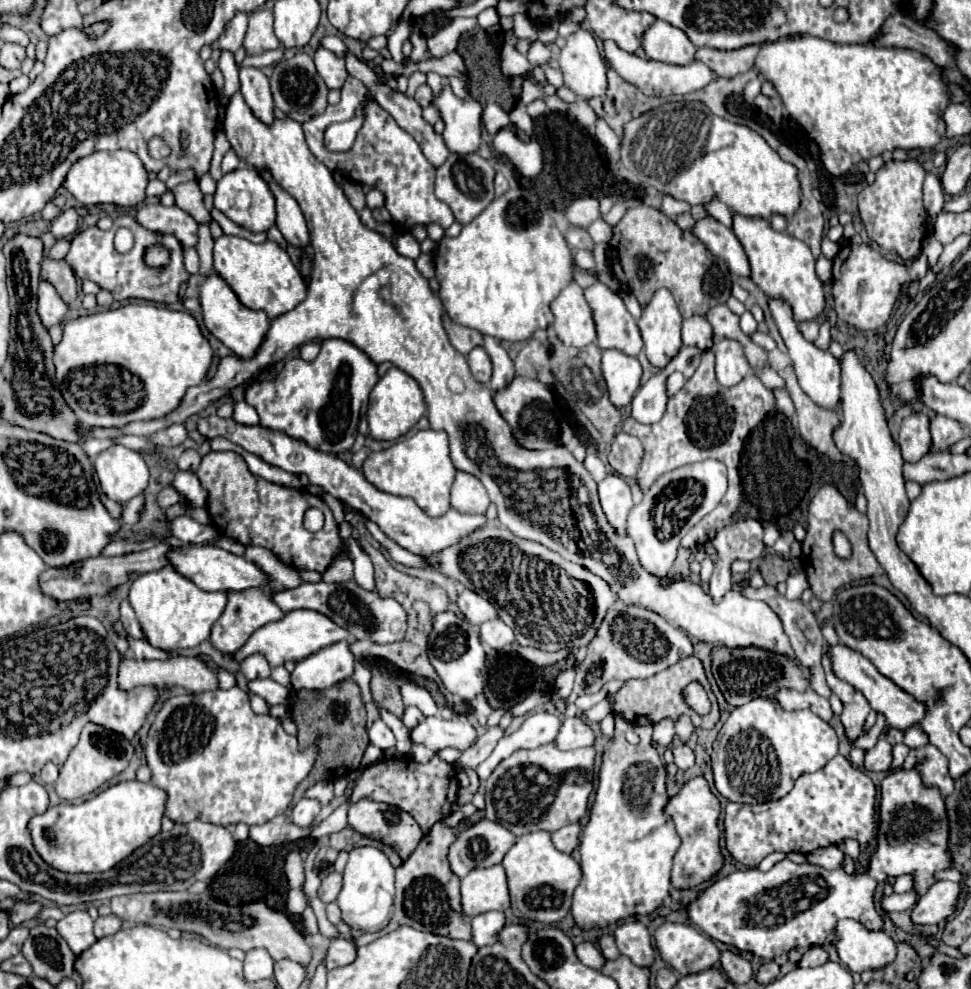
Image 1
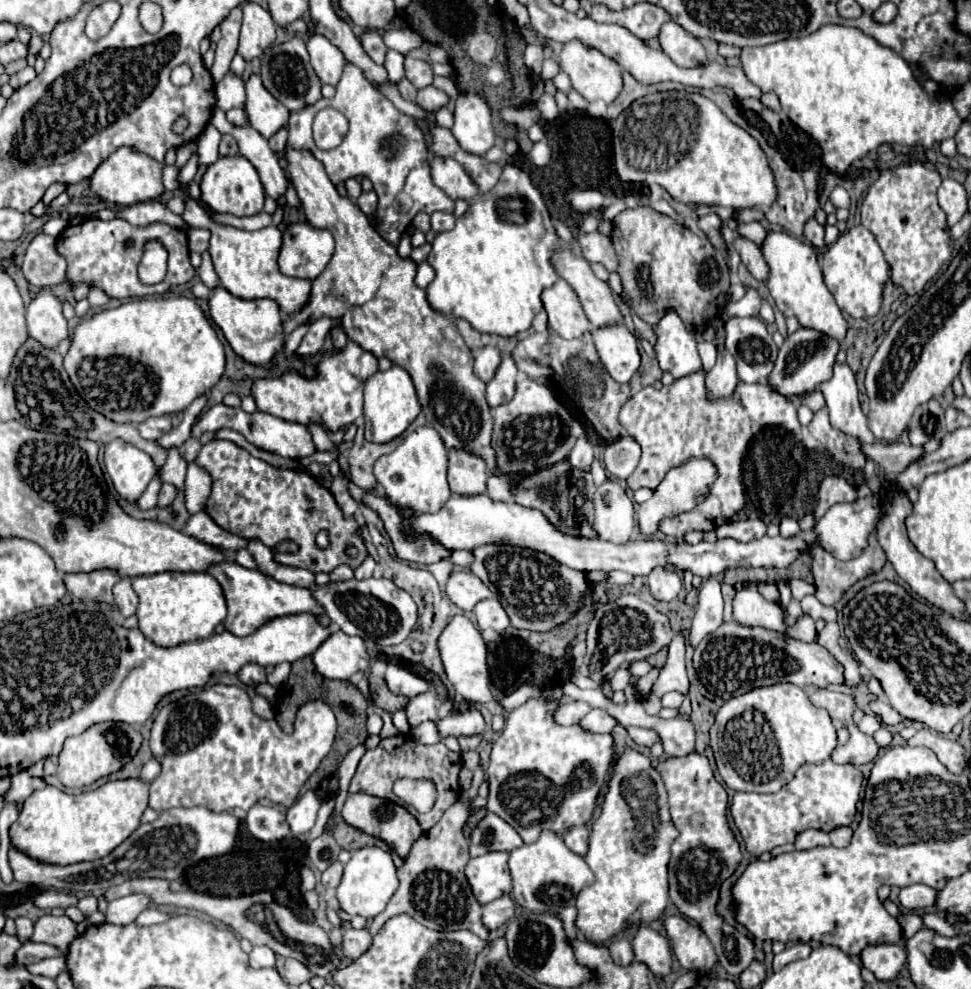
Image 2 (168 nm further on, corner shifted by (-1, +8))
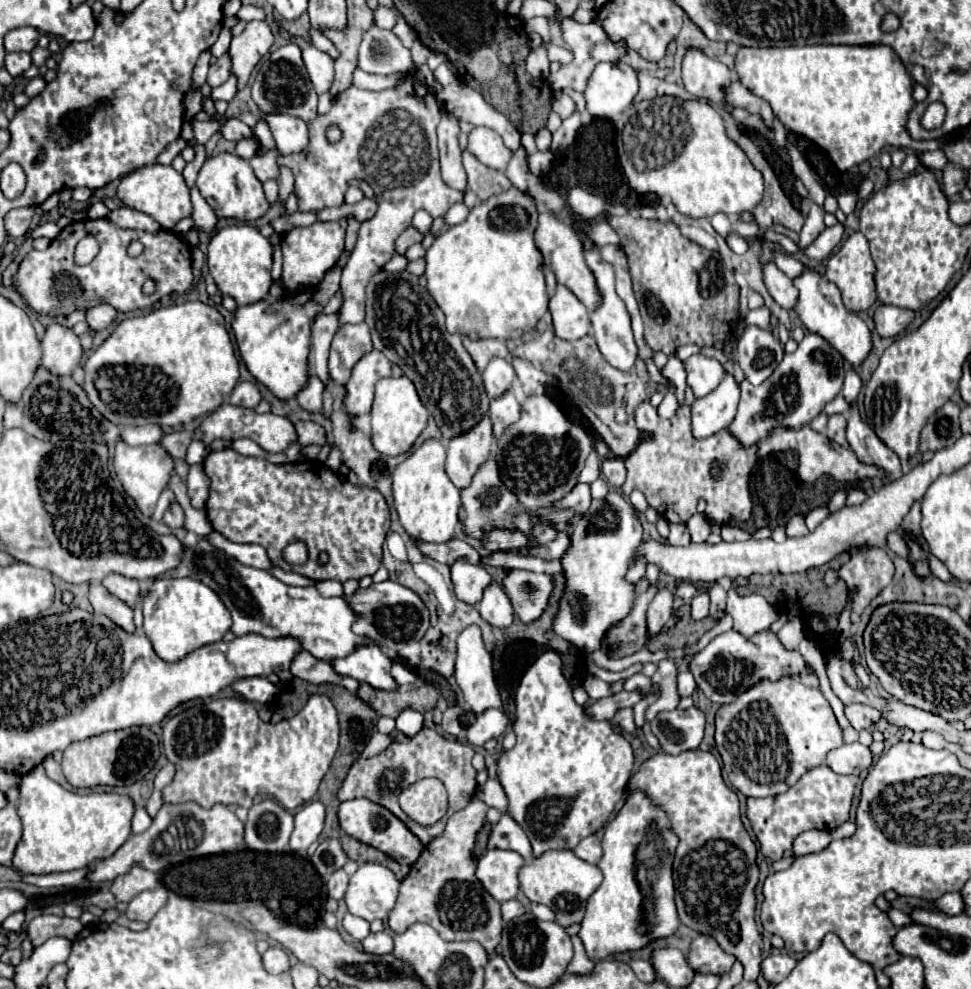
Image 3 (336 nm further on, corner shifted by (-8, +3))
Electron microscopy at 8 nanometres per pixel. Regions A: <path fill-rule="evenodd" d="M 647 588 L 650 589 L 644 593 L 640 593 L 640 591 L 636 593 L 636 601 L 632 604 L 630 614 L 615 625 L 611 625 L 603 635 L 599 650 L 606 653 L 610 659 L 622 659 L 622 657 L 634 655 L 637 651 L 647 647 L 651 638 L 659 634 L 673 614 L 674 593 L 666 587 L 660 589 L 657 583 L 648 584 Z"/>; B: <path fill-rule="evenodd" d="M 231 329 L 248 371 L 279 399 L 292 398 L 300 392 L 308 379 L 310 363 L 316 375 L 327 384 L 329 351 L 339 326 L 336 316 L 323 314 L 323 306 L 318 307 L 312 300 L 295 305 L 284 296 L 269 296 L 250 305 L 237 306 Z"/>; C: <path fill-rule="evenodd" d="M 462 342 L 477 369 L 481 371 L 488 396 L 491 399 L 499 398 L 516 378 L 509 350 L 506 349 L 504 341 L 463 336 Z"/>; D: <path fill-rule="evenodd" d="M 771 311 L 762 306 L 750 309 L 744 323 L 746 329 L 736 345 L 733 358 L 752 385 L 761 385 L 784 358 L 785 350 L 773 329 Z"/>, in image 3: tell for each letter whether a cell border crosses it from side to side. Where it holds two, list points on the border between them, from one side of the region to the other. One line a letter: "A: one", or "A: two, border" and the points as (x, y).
A: two, border (658, 587), (646, 610), (647, 631), (652, 636)
B: two, border (322, 312), (316, 313), (310, 322), (310, 362)
C: two, border (509, 357), (494, 356), (482, 372)
D: two, border (746, 325), (755, 324), (761, 328), (772, 329)

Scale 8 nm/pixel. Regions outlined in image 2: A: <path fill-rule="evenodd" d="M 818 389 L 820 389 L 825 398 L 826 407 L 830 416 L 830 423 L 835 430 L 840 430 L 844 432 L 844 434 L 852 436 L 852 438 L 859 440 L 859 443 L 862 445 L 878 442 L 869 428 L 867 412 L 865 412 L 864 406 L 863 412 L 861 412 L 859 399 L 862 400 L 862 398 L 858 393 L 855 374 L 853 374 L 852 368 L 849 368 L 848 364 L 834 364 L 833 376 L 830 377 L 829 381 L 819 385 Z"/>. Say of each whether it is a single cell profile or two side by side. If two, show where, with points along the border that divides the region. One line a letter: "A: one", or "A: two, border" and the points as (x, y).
A: one

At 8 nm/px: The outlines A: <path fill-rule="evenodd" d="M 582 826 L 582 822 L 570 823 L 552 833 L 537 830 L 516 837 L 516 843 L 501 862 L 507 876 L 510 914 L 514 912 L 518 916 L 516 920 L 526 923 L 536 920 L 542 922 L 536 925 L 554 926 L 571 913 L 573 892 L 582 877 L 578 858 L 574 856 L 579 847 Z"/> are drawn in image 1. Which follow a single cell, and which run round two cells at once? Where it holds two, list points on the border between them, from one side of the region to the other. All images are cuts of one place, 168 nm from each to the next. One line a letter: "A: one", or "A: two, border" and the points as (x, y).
A: two, border (551, 833), (551, 842), (561, 851), (573, 855)

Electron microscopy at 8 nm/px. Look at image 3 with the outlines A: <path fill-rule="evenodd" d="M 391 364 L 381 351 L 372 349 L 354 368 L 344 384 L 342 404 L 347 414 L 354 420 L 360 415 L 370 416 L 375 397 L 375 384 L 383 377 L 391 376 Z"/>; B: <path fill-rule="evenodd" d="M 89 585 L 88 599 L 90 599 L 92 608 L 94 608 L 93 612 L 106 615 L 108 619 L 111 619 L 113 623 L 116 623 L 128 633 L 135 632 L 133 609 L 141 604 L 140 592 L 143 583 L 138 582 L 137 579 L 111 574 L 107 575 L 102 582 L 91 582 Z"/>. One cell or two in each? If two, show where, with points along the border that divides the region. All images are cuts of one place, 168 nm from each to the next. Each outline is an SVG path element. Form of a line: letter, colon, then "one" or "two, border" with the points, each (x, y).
A: one
B: two, border (101, 582), (113, 595), (117, 596), (132, 609)

